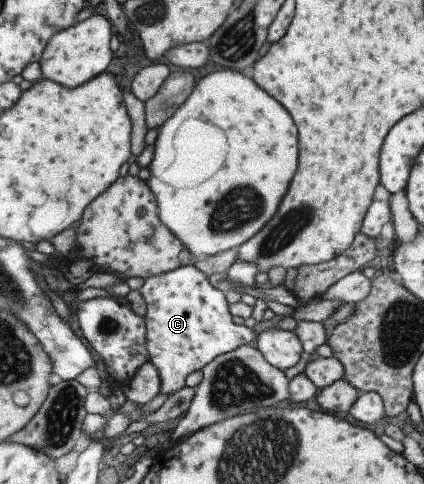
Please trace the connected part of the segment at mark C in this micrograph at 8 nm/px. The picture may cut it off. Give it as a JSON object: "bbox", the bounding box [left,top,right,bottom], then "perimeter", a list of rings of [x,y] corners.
{"bbox":[138,265,300,396],"perimeter":[[[188,265],[143,280],[138,291],[147,307],[144,317],[147,362],[157,372],[160,394],[169,396],[181,390],[188,374],[200,370],[213,358],[239,346],[250,345],[256,339],[251,328],[233,324],[224,293],[245,293],[263,302],[276,302],[291,309],[300,305],[296,295],[283,285],[257,285],[254,288],[236,285],[233,290],[226,274],[223,271],[205,277],[193,265]]]}

